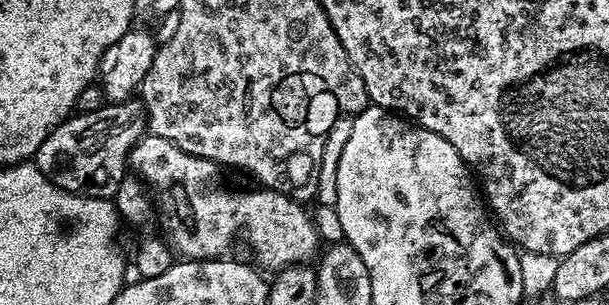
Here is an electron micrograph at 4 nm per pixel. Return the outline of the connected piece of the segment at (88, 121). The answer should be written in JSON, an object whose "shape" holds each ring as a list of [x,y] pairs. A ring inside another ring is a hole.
{"shape":[[[129,99],[105,103],[100,110],[79,113],[63,121],[38,147],[34,164],[60,189],[83,197],[115,198],[129,168],[128,156],[146,133],[144,102]]]}

